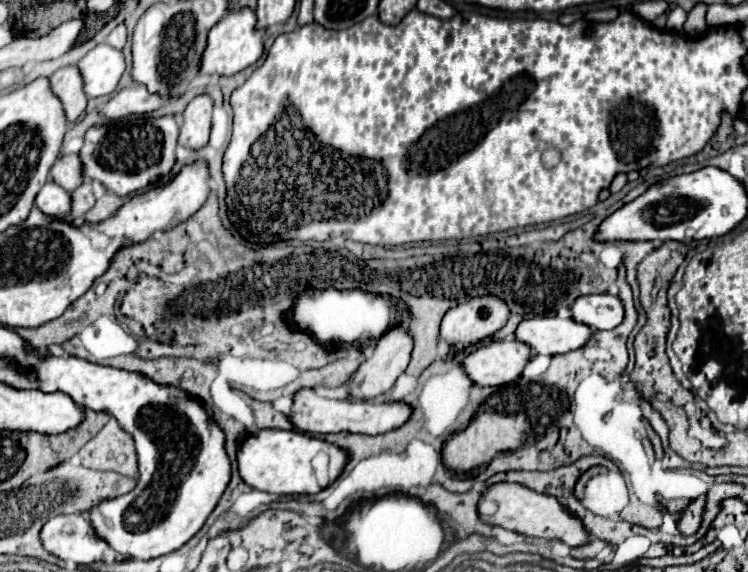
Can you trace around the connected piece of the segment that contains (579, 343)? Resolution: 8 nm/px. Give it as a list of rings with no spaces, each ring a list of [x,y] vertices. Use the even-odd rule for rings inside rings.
[[[558,306],[552,316],[535,316],[520,322],[516,338],[532,348],[534,354],[566,354],[584,348],[594,330],[573,320],[570,307]]]

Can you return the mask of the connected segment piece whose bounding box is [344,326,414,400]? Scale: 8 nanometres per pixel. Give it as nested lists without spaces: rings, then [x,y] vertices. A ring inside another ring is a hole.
[[[396,326],[392,328],[390,332],[386,332],[378,344],[376,344],[376,350],[372,354],[372,358],[364,360],[360,364],[360,368],[350,376],[350,380],[344,384],[346,386],[346,392],[348,392],[348,398],[354,398],[354,400],[372,400],[372,398],[378,398],[382,394],[386,394],[396,378],[404,372],[404,368],[408,366],[410,362],[410,352],[412,352],[412,338],[408,336],[408,332],[402,328],[402,326]]]

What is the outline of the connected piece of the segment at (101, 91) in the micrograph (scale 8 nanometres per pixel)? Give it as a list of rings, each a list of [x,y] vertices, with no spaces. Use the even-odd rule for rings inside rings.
[[[98,44],[92,48],[76,66],[82,72],[84,92],[88,98],[112,94],[126,68],[122,52],[108,44]]]

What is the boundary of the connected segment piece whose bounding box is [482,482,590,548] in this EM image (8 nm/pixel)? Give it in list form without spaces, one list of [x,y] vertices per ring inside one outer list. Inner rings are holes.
[[[494,484],[488,488],[486,494],[482,494],[482,500],[496,500],[498,502],[498,510],[492,516],[482,516],[482,520],[490,526],[502,526],[506,530],[518,532],[522,536],[530,536],[530,538],[544,538],[544,540],[560,540],[564,544],[568,544],[570,548],[582,546],[590,540],[590,534],[586,532],[586,526],[582,524],[580,516],[574,516],[574,512],[570,512],[568,508],[562,508],[560,500],[550,496],[550,494],[540,494],[534,492],[522,484]]]

